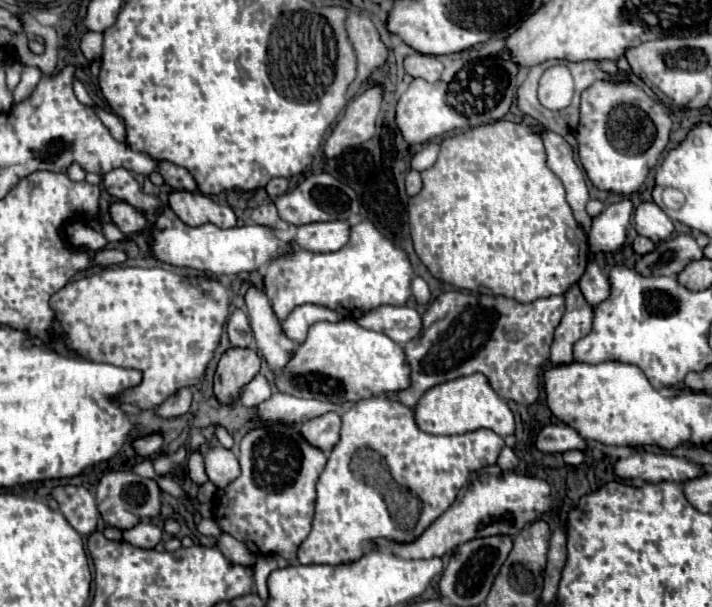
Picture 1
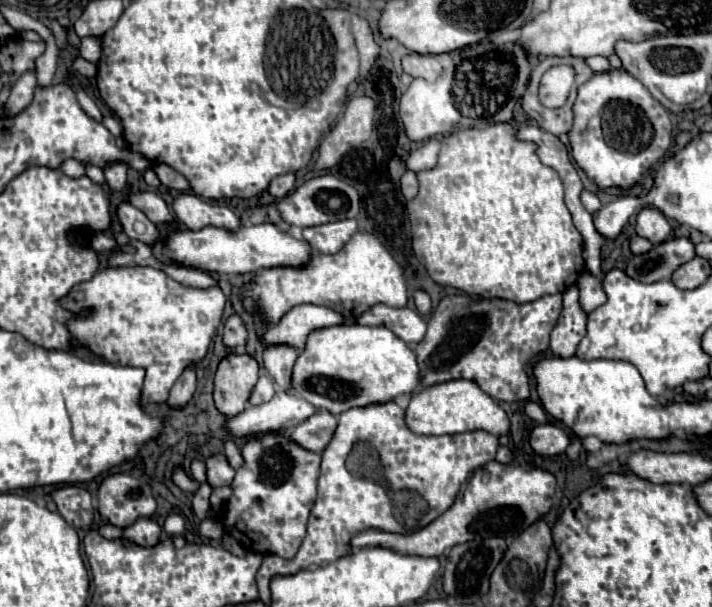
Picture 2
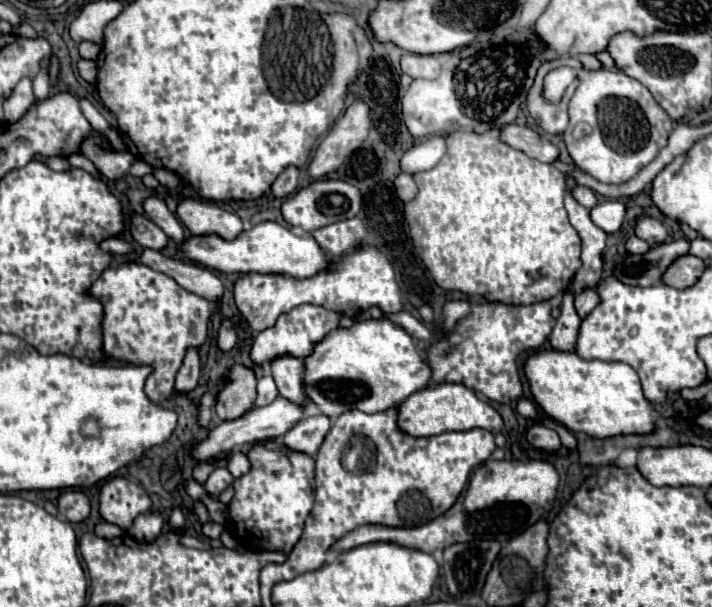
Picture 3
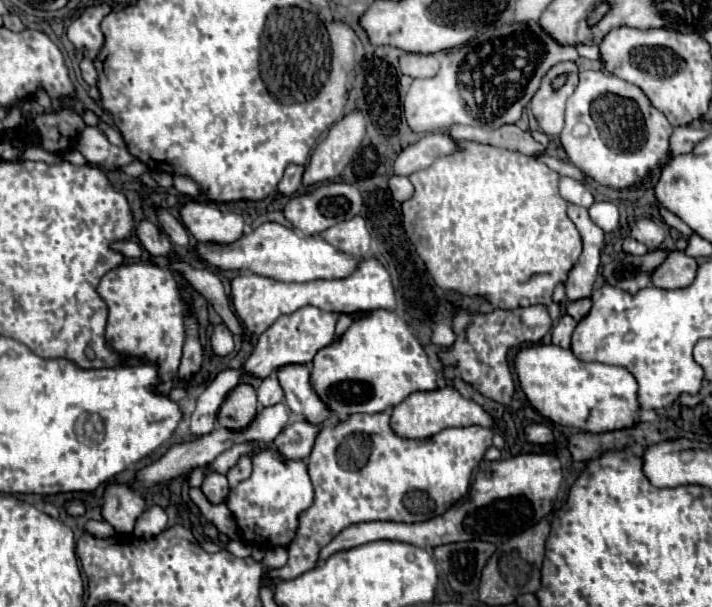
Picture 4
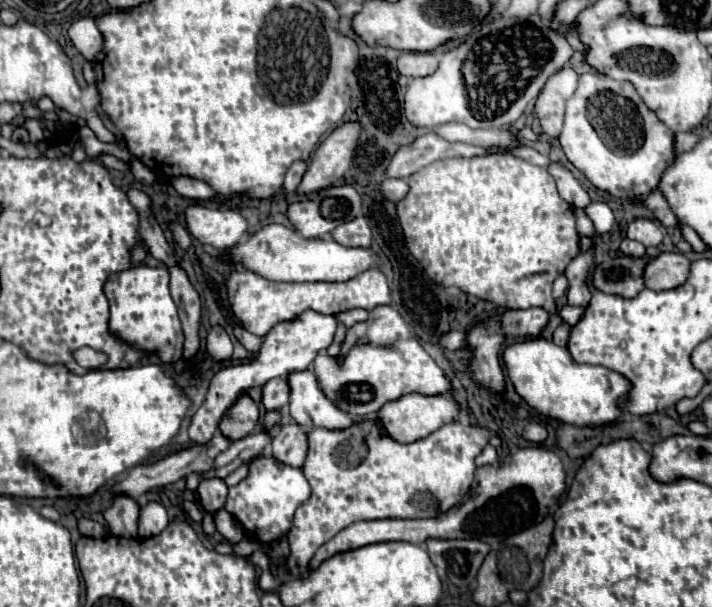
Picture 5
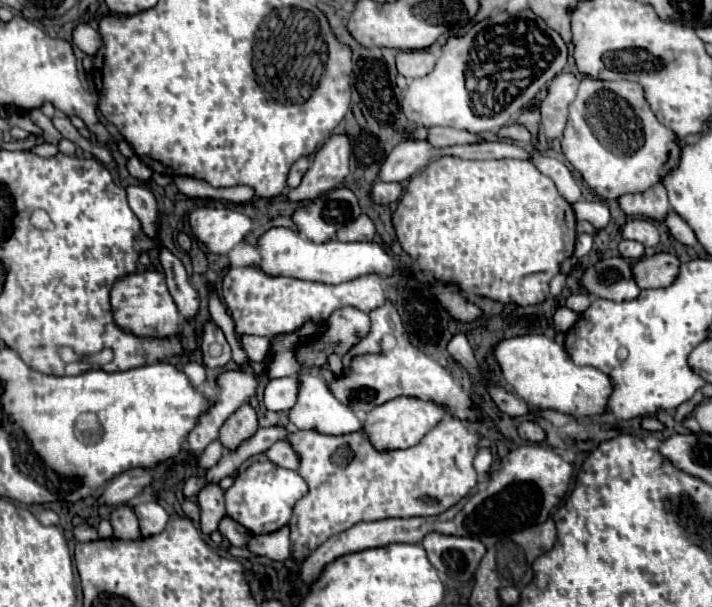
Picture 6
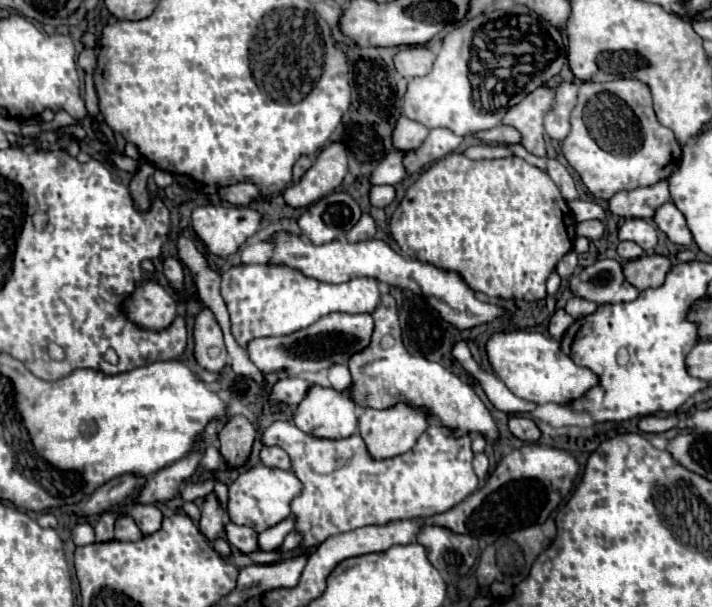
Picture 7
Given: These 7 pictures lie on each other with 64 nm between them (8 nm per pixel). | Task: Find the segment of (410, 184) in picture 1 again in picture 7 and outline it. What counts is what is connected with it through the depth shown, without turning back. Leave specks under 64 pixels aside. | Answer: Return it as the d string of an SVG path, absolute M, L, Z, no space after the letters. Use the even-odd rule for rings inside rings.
M372 186L370 188L370 204L376 208L384 208L394 200L394 186Z

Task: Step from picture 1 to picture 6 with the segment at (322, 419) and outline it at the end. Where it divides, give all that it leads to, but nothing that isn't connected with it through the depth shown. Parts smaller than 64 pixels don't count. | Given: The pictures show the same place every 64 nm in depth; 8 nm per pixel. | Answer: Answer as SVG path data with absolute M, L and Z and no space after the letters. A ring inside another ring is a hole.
M276 442L266 450L266 458L280 466L280 468L288 468L288 470L296 470L298 468L298 456L294 454L294 450L290 448L288 442Z

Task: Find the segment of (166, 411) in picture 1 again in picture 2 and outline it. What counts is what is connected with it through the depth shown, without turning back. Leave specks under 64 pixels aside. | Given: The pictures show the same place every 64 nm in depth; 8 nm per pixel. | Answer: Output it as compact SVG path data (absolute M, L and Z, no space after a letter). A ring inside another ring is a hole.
M190 364L184 370L184 374L176 380L176 384L174 384L172 392L170 392L168 404L170 406L178 406L178 408L184 406L192 398L194 390L196 390L196 368L194 368L194 364Z

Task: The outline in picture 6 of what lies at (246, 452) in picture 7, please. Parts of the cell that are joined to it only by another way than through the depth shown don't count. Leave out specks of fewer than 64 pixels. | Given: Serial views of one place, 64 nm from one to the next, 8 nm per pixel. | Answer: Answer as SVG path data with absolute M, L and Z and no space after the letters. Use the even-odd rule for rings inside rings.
M250 404L238 408L220 428L220 442L226 450L236 450L244 440L256 434L256 412Z

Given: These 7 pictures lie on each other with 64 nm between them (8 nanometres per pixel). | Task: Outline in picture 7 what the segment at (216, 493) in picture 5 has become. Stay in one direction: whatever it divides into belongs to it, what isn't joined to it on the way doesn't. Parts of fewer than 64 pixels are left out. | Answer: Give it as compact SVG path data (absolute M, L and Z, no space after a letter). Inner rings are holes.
M214 494L206 496L202 506L202 518L200 518L200 532L214 542L218 536L222 536L224 530L224 510L218 504L218 498Z

